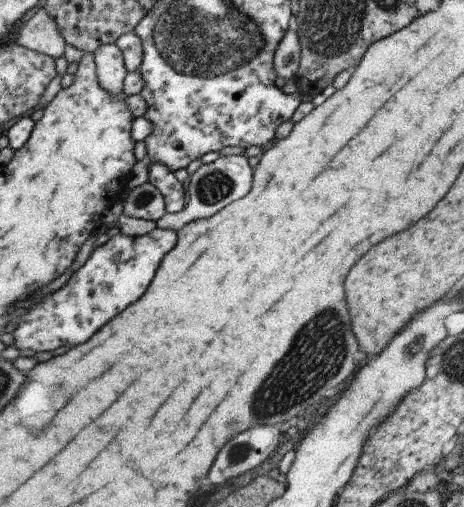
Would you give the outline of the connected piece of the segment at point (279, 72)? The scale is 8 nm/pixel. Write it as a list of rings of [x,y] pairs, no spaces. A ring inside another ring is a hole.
[[[289,24],[289,28],[287,28],[278,42],[274,57],[272,58],[272,65],[276,76],[283,77],[286,80],[289,80],[289,78],[294,79],[299,61],[300,44],[298,36],[292,24]]]

